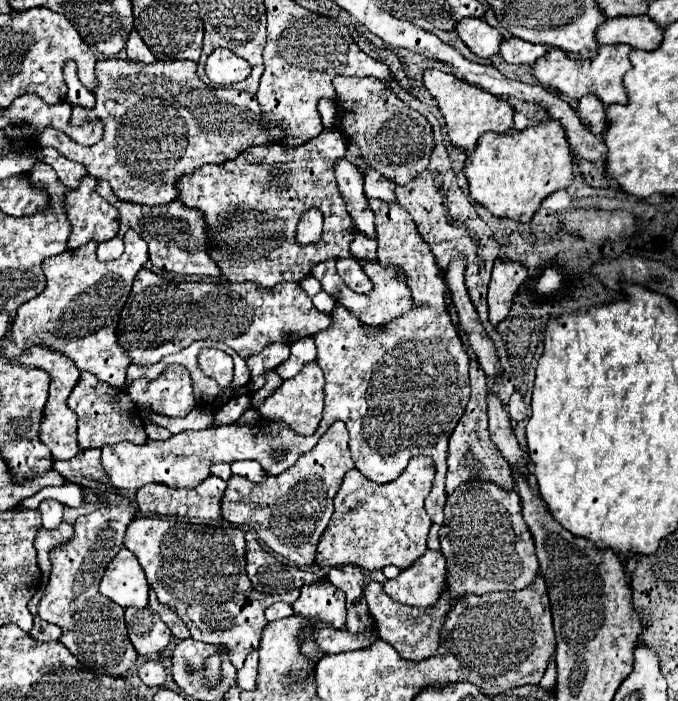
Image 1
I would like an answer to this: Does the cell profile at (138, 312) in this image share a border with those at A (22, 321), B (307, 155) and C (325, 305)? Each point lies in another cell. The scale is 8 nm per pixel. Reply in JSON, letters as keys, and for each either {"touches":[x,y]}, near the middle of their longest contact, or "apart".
{"A":{"touches":[119,317]},"B":{"touches":[262,285]},"C":{"touches":[316,307]}}

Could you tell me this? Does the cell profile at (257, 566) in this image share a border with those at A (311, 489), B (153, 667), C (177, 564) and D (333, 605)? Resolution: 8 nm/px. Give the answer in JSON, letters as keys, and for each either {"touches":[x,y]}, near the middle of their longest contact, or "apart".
{"A":{"touches":[299,566]},"B":"apart","C":{"touches":[250,579]},"D":{"touches":[313,583]}}

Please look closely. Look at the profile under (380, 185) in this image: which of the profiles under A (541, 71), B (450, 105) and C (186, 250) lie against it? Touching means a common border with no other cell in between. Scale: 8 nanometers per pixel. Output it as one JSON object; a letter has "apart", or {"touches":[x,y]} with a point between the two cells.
{"A":"apart","B":"apart","C":"apart"}

